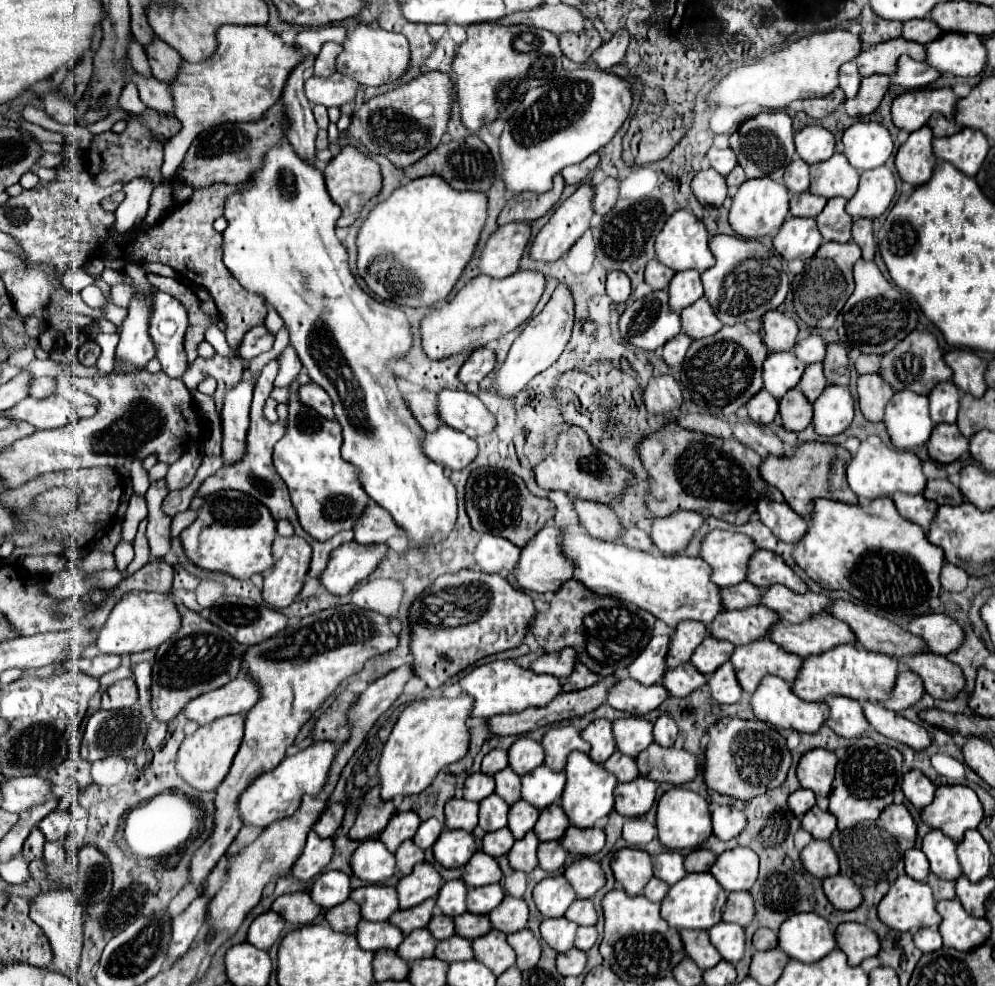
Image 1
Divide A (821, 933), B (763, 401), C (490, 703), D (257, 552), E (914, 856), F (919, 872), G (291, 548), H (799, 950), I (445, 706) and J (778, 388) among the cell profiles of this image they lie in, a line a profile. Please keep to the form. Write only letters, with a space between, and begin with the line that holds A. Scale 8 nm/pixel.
A H
B
C
D
E F
G
I
J

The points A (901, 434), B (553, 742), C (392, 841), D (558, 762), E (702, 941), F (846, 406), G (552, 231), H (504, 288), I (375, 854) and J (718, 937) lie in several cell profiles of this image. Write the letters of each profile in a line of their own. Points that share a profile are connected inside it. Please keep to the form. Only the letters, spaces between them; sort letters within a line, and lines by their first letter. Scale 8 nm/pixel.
A
B D
C
E
F
G
H
I
J

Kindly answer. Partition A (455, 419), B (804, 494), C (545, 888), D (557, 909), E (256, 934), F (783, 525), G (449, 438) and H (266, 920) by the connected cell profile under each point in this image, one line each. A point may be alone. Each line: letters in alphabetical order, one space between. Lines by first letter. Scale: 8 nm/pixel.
A
B
C D
E H
F
G

